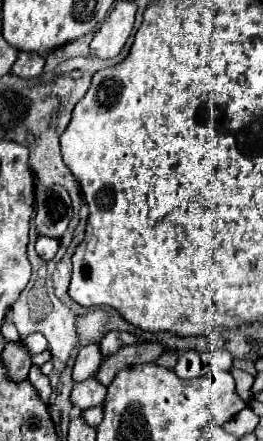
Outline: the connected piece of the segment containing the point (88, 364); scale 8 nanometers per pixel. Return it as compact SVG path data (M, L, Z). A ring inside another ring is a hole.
M90 344L90 346L84 346L78 356L76 356L76 362L74 362L74 368L72 368L72 382L82 382L86 378L92 378L96 376L98 368L102 364L102 354L98 350L98 344Z

